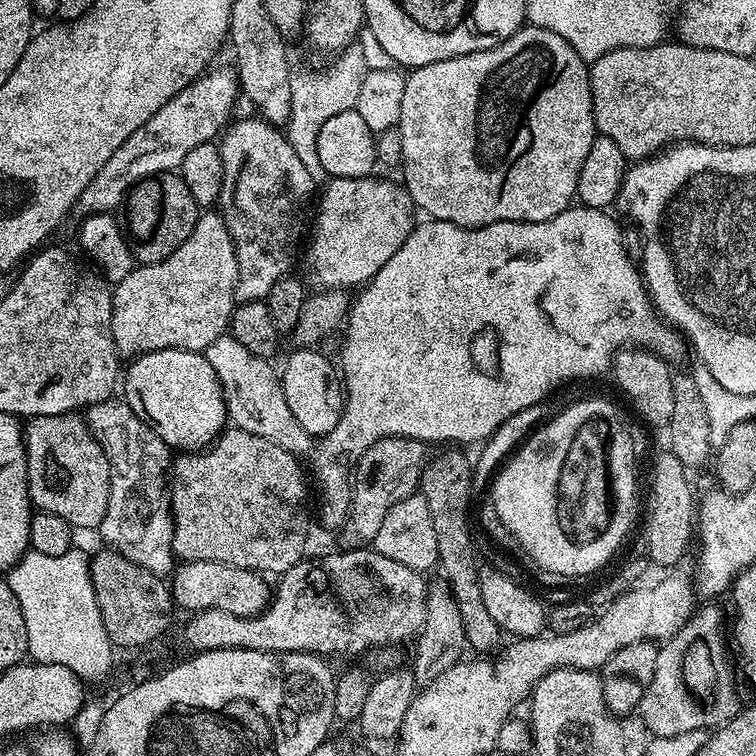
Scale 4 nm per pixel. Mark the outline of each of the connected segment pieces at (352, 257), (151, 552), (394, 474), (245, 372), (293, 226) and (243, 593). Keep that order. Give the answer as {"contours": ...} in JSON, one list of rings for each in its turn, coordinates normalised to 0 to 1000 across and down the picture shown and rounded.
{"contours":[[[[496,231],[479,235],[447,233],[427,245],[418,298],[413,302],[413,324],[407,328],[413,365],[425,382],[466,384],[485,376],[511,347],[516,347],[516,341],[521,341],[521,336],[526,336],[532,320],[537,320],[544,310],[548,271],[538,249],[525,239],[524,245],[519,238],[497,237]]],[[[159,526],[116,536],[114,560],[130,590],[135,590],[148,620],[140,685],[135,685],[130,700],[130,708],[138,713],[134,716],[205,762],[221,763],[230,751],[230,694],[228,668],[222,664],[224,636],[220,634],[220,615],[225,608],[222,589]]],[[[512,577],[495,585],[468,614],[466,665],[460,677],[458,697],[454,700],[456,721],[487,722],[505,696],[505,685],[532,659],[552,655],[556,634],[569,610],[567,589],[561,582],[536,577]]],[[[304,442],[283,447],[278,458],[269,464],[272,479],[283,487],[283,495],[296,517],[296,534],[302,540],[302,556],[308,562],[331,574],[341,574],[341,579],[352,579],[352,585],[362,585],[362,590],[373,590],[373,595],[386,599],[393,606],[402,606],[414,597],[415,578],[394,560],[384,537],[378,537],[378,521],[370,509],[370,497],[358,487],[356,478],[348,471],[331,468],[320,452],[315,452]]],[[[337,157],[303,163],[290,187],[296,234],[288,279],[312,327],[312,397],[317,399],[349,397],[357,378],[382,364],[381,353],[402,302],[402,274],[415,249],[380,179],[366,165]]],[[[251,741],[231,747],[225,762],[225,776],[231,803],[234,806],[245,804],[249,812],[271,810],[274,804],[287,804],[288,807],[299,807],[299,812],[339,815],[348,810],[357,798],[357,772],[354,778],[354,772],[349,767],[353,766],[345,758],[332,757],[329,751],[316,751],[282,741]]]]}

